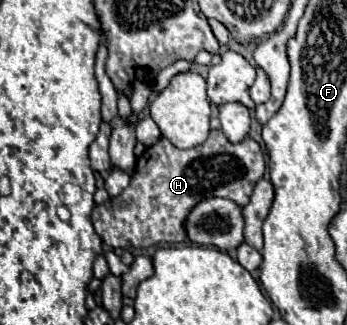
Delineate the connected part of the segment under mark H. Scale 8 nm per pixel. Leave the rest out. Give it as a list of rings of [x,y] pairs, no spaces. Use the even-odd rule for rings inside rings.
[[[215,129],[203,145],[185,151],[177,149],[169,139],[159,139],[137,159],[129,187],[111,201],[93,207],[93,227],[103,243],[113,249],[145,249],[161,243],[183,243],[187,239],[187,213],[191,213],[199,201],[227,197],[239,207],[245,207],[263,173],[263,151],[251,137],[233,145],[221,129]]]

